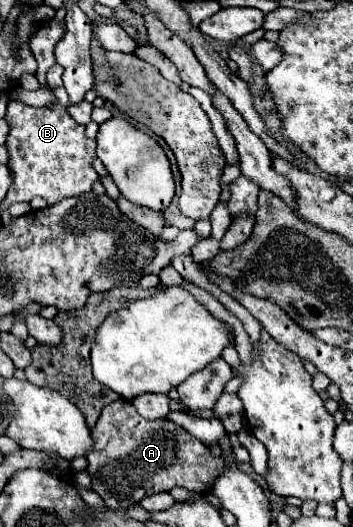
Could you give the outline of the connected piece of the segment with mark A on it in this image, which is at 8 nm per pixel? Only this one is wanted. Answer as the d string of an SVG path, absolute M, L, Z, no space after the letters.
M123 399L103 409L97 425L91 429L91 437L95 447L87 455L87 473L91 477L91 489L109 509L127 509L147 495L173 487L207 493L225 467L225 461L219 455L213 455L197 437L169 419L143 419L135 407Z

